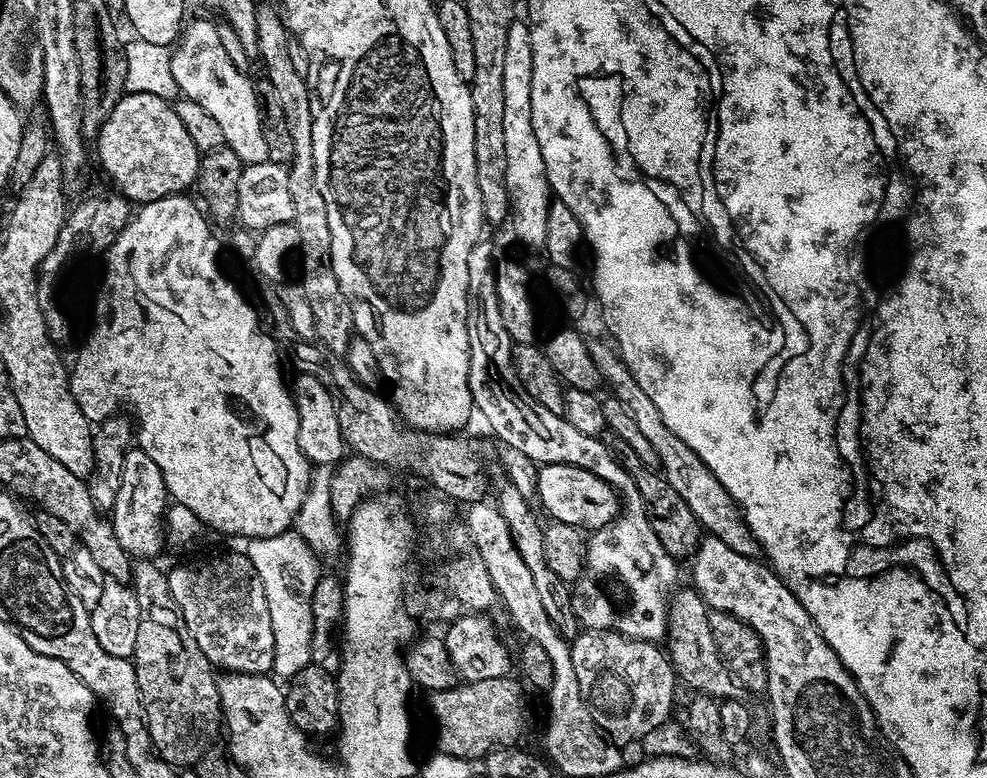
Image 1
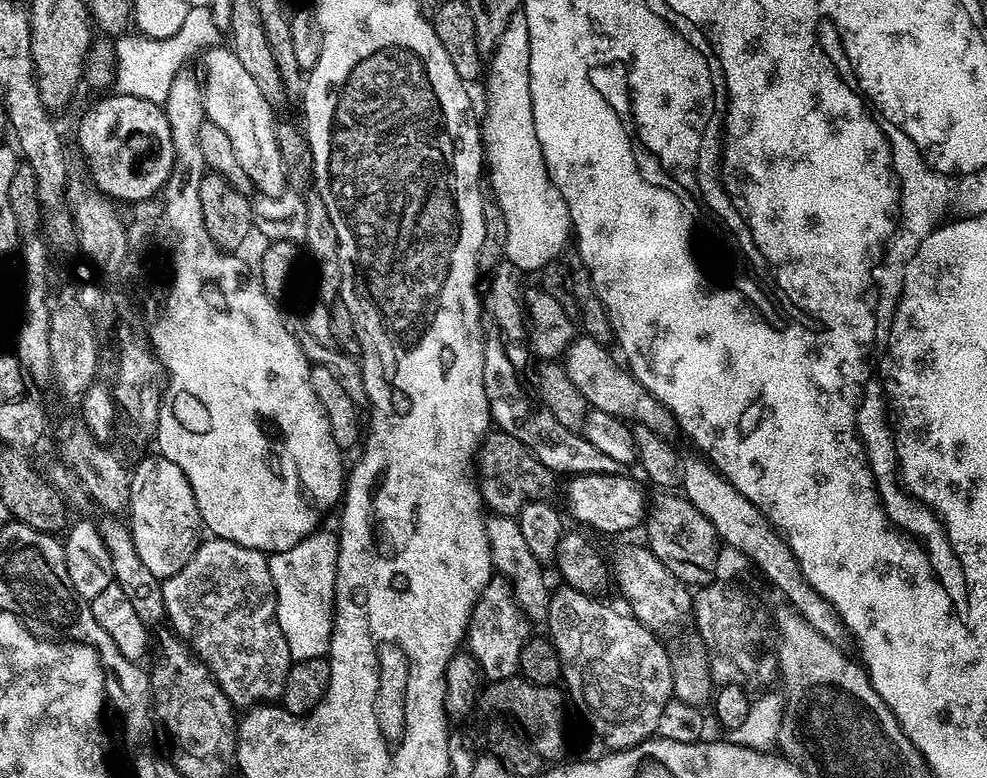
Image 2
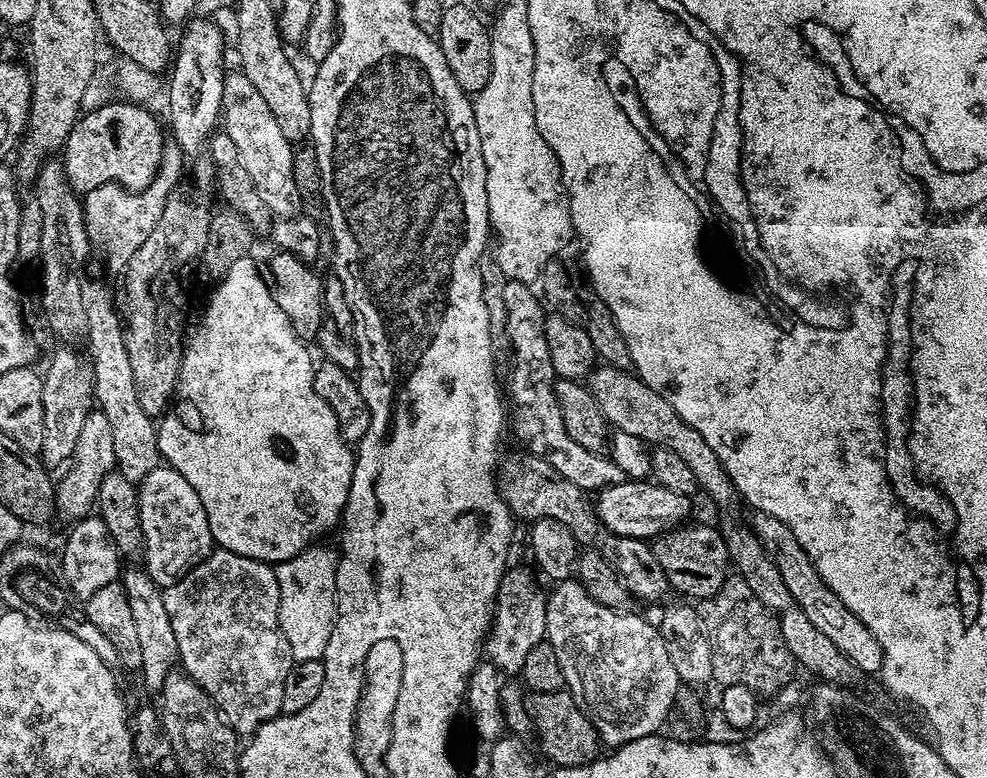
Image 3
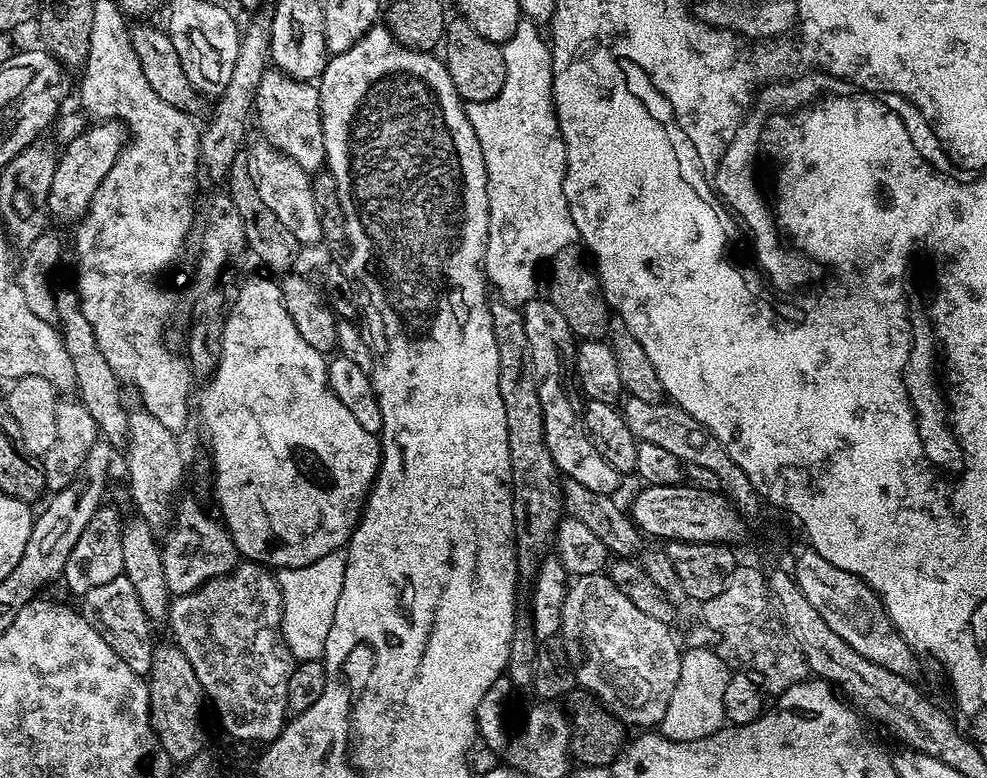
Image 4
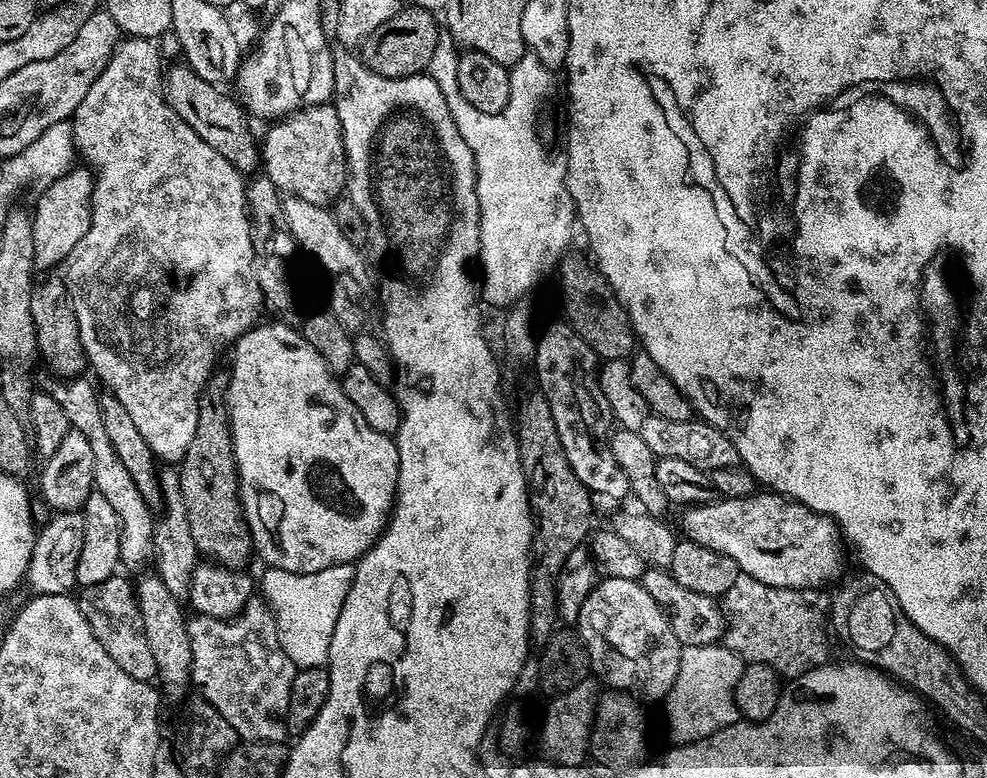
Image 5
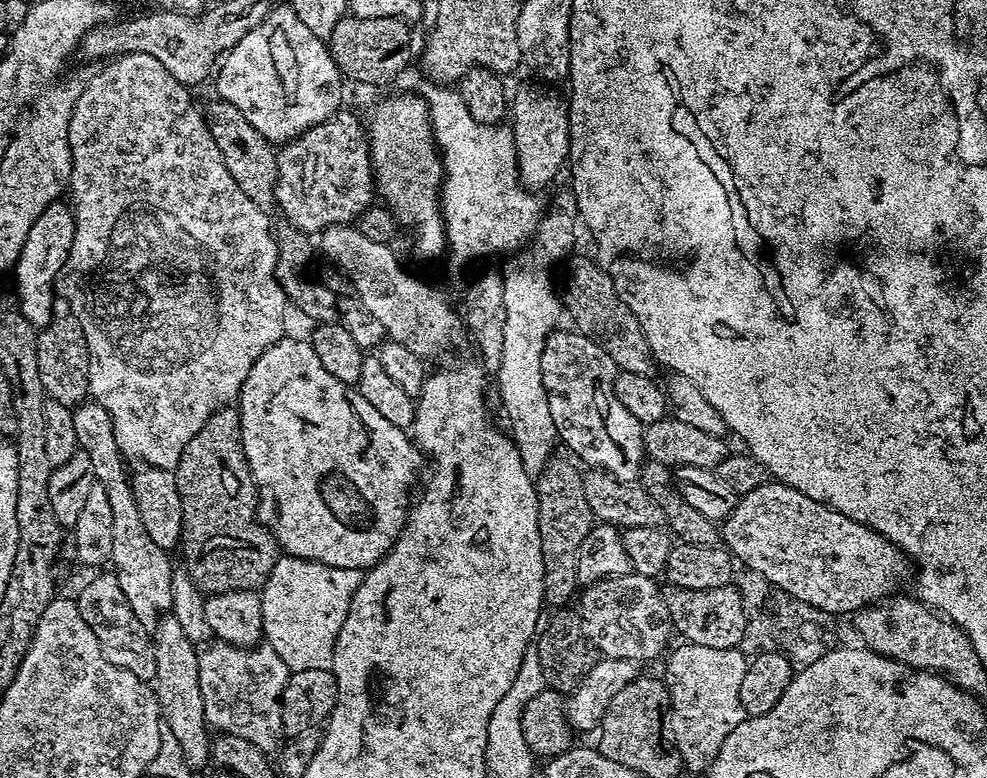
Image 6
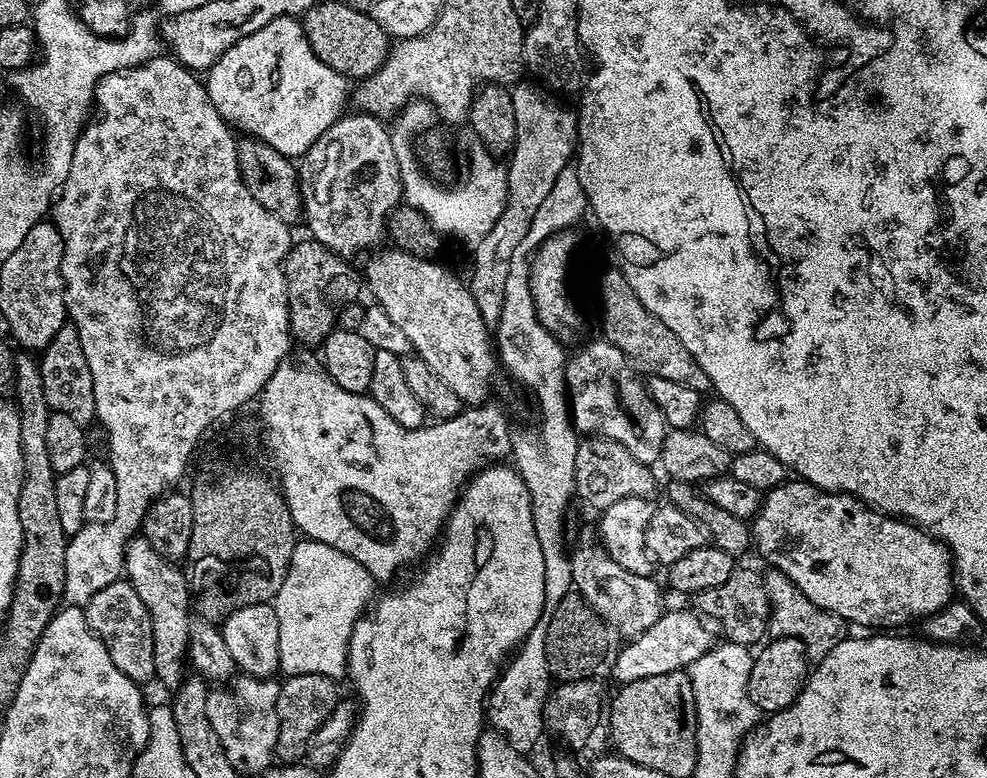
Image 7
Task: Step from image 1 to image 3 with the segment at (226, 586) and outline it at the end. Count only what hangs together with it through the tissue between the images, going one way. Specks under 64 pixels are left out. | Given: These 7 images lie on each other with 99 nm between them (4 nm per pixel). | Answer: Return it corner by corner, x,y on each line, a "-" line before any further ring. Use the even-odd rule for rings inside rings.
213,550
200,564
196,564
189,572
185,572
180,579
167,585
163,589
164,601
166,602
166,614
170,614
170,626
174,626
174,638
178,638
178,650
180,651
179,663
187,676
198,684
217,707
220,708
224,719
229,727
241,737
247,738
253,732
258,731
266,722
270,722
282,712
282,686
286,686
286,674
290,674
292,665
292,651
290,642
286,642
286,634
282,634
279,624
279,586
276,570
273,565
265,564
263,560
246,558
242,554
234,554
223,550

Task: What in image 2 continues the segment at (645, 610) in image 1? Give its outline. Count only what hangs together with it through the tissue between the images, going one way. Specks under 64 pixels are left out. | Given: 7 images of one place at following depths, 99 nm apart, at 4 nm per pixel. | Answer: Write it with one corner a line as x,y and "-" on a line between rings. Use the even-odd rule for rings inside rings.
498,394
488,403
488,408
495,427
524,444
536,456
538,462
548,467
553,474
593,472
615,476
621,471
622,465
614,462
614,458
602,454
602,450
596,449
595,446
590,446
590,442
586,442
586,438
579,431
562,426
562,422
558,422
558,418
554,418
548,408
540,406
537,407
538,410
530,410
529,404
526,396
518,398
518,394

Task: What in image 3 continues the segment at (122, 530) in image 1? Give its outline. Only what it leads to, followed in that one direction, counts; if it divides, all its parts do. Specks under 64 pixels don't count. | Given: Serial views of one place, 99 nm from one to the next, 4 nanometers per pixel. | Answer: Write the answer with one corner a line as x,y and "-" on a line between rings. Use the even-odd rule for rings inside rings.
158,466
154,470
150,470
150,474
146,474
146,478
139,481
138,491
140,493
140,525
144,535
143,567
150,574
154,583
161,586
173,584
196,564
202,563
214,550
206,510
194,490
194,486
190,486
190,482
186,482
186,478
182,474
178,474
178,470
167,466

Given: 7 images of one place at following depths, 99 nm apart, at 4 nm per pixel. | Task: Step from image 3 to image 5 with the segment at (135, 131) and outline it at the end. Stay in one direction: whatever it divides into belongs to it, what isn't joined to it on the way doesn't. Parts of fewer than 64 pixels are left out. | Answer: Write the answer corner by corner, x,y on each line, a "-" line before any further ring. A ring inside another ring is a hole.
74,166
57,180
51,181
48,188
36,200
36,208
32,212
34,226
34,258
37,269
52,270
59,265
78,246
78,238
86,234
90,228
92,217
92,182
94,176
87,167

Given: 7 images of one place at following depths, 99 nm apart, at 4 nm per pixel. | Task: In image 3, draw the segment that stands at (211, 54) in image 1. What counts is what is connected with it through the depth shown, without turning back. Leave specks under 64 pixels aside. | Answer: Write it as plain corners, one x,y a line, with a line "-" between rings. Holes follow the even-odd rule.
233,70
225,75
220,106
222,131
230,134
234,147
238,149
238,158
242,158
246,174
250,174
254,182
254,190
258,190
258,198
266,202
270,213
280,218
291,217
298,208
292,165
293,141
282,134
278,122
274,122
274,114
270,114
270,106
266,106
262,94
254,90
254,82
250,82
244,72

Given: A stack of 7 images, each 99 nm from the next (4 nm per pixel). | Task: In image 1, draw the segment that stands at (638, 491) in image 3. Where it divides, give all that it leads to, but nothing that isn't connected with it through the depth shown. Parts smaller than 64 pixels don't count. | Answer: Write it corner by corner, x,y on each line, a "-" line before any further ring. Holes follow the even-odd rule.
545,464
537,471
536,477
538,504
549,512
552,520
566,522
581,530
607,529
622,511
616,489
590,470
582,470
573,464

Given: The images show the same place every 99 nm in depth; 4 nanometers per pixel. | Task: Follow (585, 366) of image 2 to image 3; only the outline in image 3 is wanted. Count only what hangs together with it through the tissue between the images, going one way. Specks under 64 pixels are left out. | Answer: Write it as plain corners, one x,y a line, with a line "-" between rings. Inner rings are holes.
600,366
595,369
590,380
590,391
596,400
596,405
602,410
602,414
608,420
613,429
634,434
642,438
649,445
674,450
678,458
683,458
686,466
694,474
696,483
701,493
705,492
710,499
723,511
722,522
719,530
723,540
727,544
729,561
735,566
737,573
743,578
750,590
757,595
758,600
764,606
777,614
780,622
783,641
786,642
797,663
814,672
821,681
841,686
853,683
852,680
859,677
859,669
848,659
843,652
839,651
834,642
827,638
812,622
806,618
801,607
794,600
794,596
782,580
782,574
769,558
756,533
745,523
740,524
740,518
735,513
740,507
736,487
731,478
726,474
718,454
710,450
706,438
698,430
694,430
692,424
684,421
674,406
658,390
646,386
646,382
636,375
635,371
625,370
611,366

